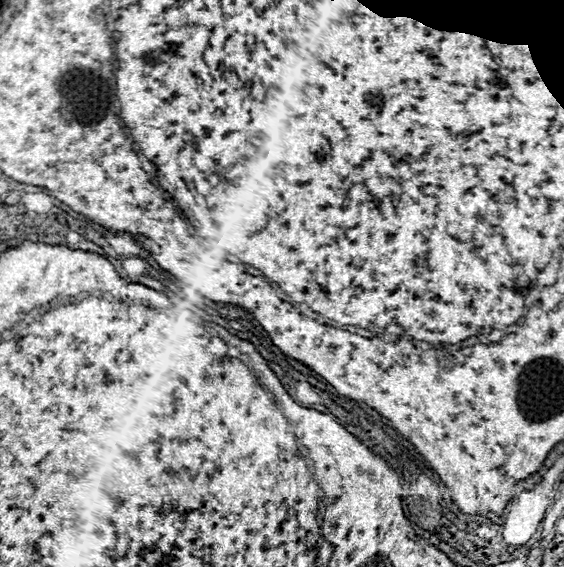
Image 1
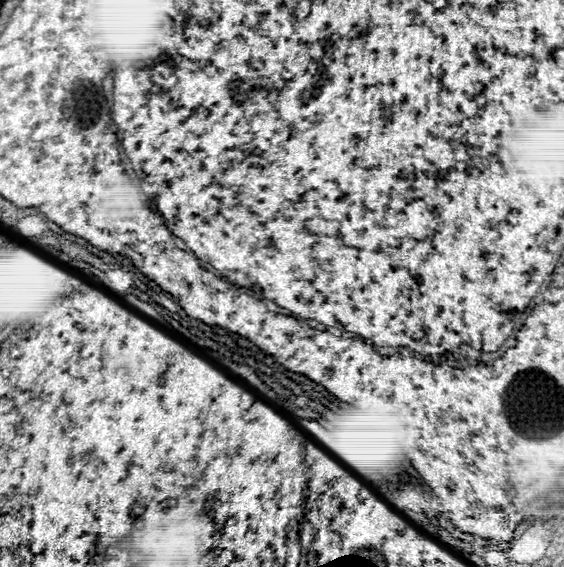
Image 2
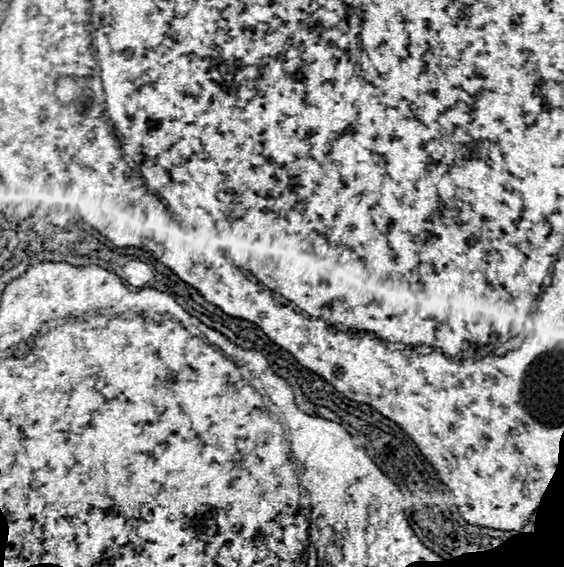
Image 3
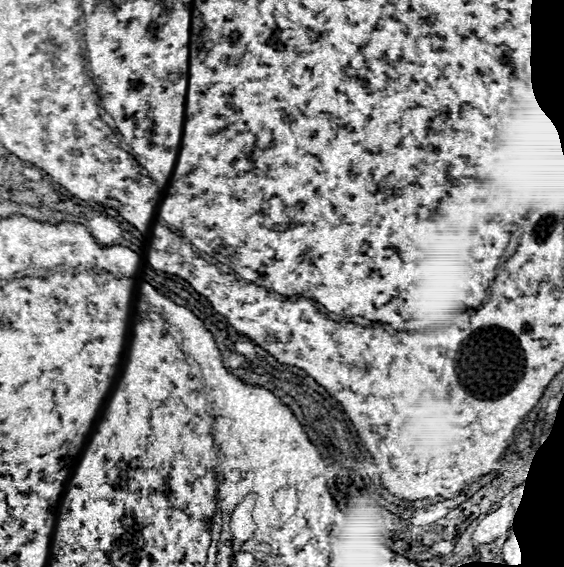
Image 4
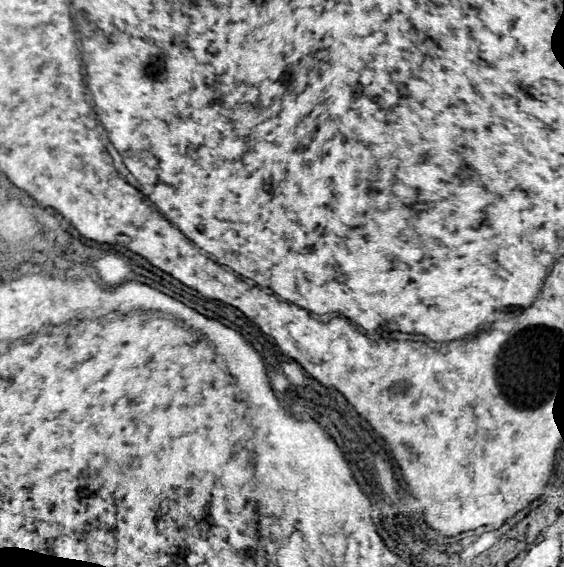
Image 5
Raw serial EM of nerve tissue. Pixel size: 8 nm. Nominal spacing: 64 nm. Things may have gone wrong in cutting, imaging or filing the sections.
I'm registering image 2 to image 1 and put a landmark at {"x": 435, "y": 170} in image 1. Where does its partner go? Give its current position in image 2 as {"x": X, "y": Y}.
{"x": 435, "y": 188}

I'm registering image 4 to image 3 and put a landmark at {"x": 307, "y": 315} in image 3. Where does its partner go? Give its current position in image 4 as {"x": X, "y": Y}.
{"x": 241, "y": 279}

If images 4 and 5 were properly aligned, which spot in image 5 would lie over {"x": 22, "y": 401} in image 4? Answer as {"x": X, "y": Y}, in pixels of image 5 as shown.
{"x": 32, "y": 445}

